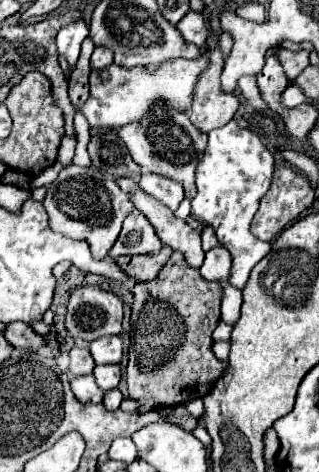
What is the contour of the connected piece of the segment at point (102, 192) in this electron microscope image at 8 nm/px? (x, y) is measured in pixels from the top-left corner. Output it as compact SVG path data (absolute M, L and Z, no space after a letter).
M66 166L48 186L44 208L50 214L50 228L72 240L86 240L94 260L104 260L114 246L124 218L134 210L126 192L118 188L112 176L96 168Z

